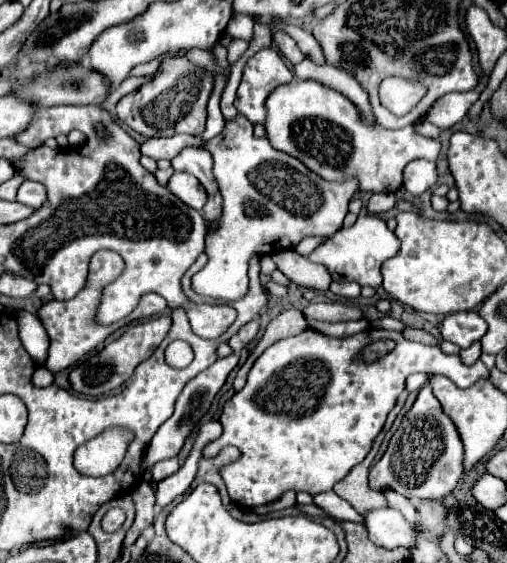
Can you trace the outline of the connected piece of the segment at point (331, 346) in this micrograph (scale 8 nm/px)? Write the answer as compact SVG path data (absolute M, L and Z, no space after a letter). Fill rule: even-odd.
M305 329L295 337L273 343L255 361L255 367L249 371L249 379L243 391L235 393L223 407L219 419L223 425L223 435L217 441L209 443L203 449L203 455L215 457L225 445L235 445L241 449L241 459L221 469L231 501L241 509L253 509L277 501L285 491L305 491L309 495L331 491L333 485L341 481L371 451L371 445L383 429L389 411L395 407L397 397L405 389L405 379L411 373L423 369L433 369L433 373L449 377L461 389L471 387L479 379L489 379L489 369L481 359L473 363L473 367L465 367L459 355L447 355L439 347L413 343L405 339L401 331L369 329L349 337L329 337L319 331ZM375 339L393 339L397 347L373 363L357 361L355 357L361 347L373 343Z

